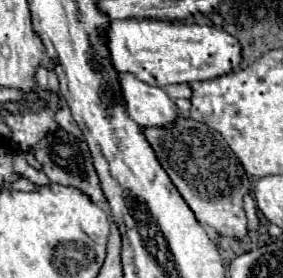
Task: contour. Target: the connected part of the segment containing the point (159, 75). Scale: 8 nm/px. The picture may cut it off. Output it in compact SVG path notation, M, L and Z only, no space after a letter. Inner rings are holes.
M130 18L112 20L106 28L104 38L110 64L116 72L130 72L142 82L160 88L168 84L190 84L196 80L210 80L230 72L242 62L238 40L212 26Z

